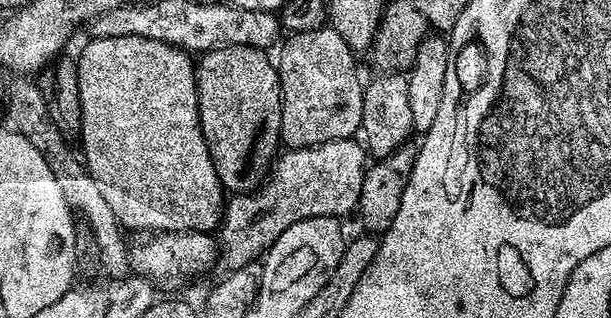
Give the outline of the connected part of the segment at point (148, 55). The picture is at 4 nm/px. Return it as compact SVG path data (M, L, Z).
M121 36L115 38L91 38L84 46L83 53L77 56L79 66L79 97L81 98L81 159L87 173L97 182L105 202L113 214L119 219L124 229L135 228L139 232L206 232L218 229L225 207L225 189L223 183L217 178L213 158L209 158L209 146L205 146L205 138L201 134L199 125L199 99L197 98L197 86L195 85L196 65L192 57L184 49L173 44L167 44L164 40L150 40L141 36Z

